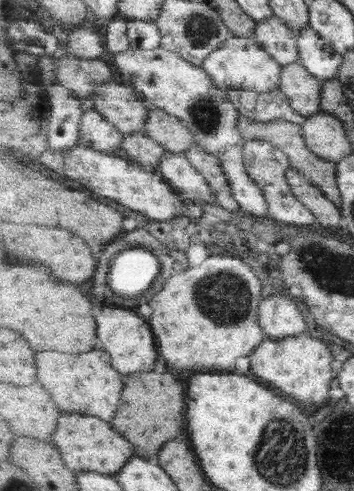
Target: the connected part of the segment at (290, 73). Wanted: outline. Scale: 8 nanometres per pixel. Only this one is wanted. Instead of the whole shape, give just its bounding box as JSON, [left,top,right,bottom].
[281,61,324,117]

